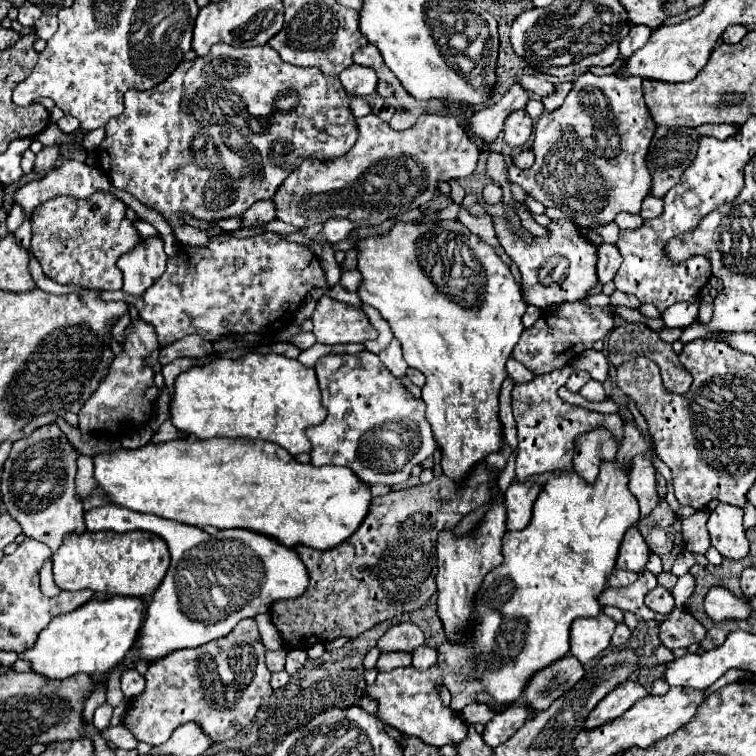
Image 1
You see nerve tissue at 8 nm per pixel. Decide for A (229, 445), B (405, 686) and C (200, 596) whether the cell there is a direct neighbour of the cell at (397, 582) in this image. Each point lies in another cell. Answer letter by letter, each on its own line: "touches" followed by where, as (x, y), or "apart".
A: touches (340, 542)
B: apart
C: touches (307, 585)

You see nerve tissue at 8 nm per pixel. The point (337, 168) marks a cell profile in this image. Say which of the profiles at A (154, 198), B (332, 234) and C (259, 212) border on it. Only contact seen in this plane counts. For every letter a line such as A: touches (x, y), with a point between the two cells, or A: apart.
A: touches (319, 159)
B: touches (341, 217)
C: touches (274, 208)

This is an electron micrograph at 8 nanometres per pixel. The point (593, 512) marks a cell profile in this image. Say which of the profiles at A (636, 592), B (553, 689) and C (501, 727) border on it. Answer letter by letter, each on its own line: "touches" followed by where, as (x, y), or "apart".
A: touches (599, 595)
B: touches (541, 670)
C: touches (511, 703)

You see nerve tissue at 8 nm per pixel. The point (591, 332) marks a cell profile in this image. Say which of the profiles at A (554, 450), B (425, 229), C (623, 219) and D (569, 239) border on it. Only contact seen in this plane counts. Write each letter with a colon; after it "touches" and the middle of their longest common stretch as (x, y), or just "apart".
A: touches (547, 372)
B: touches (517, 341)
C: apart
D: touches (567, 301)

